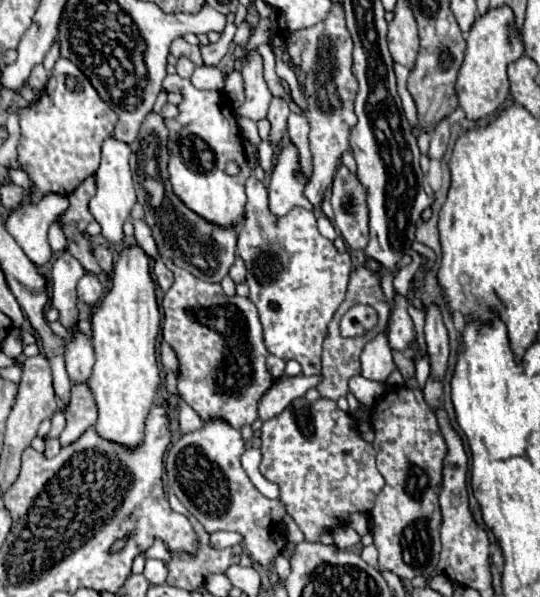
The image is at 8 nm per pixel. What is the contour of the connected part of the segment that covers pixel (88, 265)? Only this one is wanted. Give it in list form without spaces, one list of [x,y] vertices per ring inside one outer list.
[[[86,178],[78,190],[72,192],[72,204],[70,208],[58,216],[58,222],[66,234],[68,240],[68,252],[72,252],[72,256],[76,256],[80,260],[80,264],[84,266],[86,272],[92,274],[100,274],[102,268],[96,264],[96,258],[92,254],[92,248],[86,240],[86,222],[92,222],[92,214],[90,214],[90,198],[94,196],[96,186],[94,186],[94,178]]]

